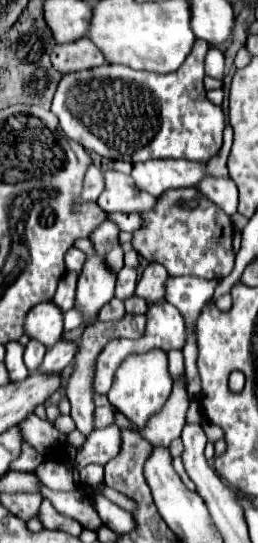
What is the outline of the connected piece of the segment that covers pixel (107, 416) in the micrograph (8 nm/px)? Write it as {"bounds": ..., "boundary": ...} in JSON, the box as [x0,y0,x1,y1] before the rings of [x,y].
{"bounds":[95,408,115,428],"boundary":[[[97,408],[95,410],[95,428],[107,428],[115,422],[115,412],[111,408]]]}

